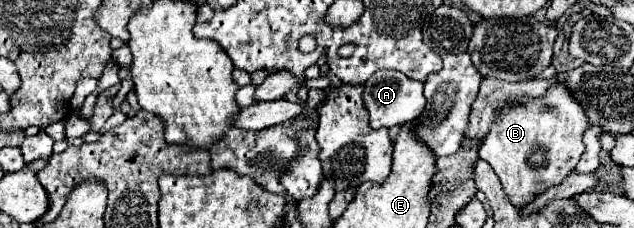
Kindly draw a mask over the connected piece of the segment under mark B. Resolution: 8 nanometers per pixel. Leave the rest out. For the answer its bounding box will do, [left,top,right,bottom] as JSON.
[479,83,589,207]

